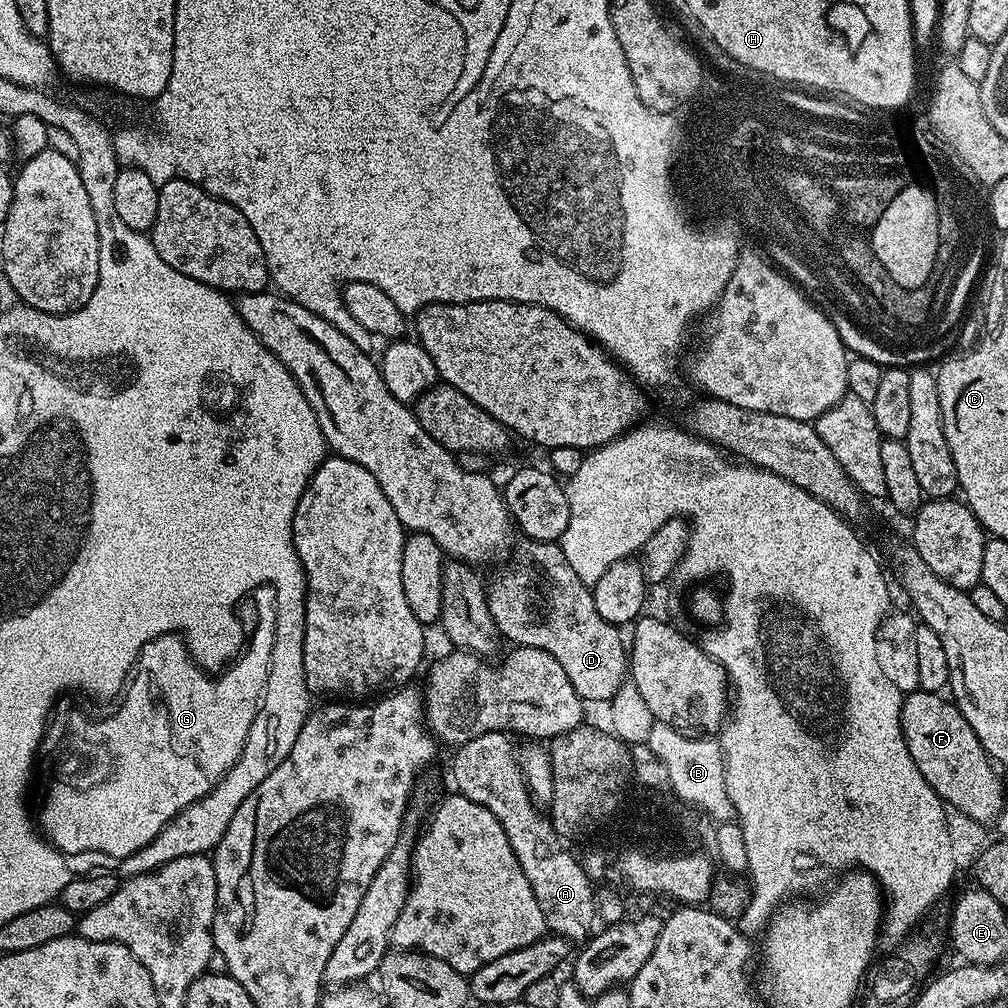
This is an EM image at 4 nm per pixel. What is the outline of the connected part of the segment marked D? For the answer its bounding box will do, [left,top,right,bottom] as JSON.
[487,540,630,702]

